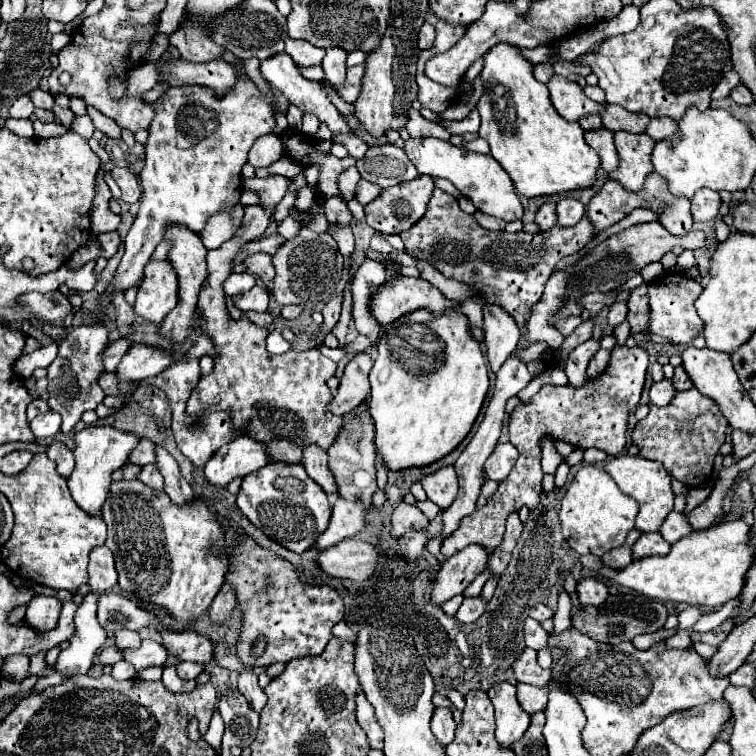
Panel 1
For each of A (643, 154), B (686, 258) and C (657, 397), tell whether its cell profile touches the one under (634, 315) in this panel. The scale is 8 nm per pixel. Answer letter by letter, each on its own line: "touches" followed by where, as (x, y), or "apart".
A: apart
B: apart
C: apart

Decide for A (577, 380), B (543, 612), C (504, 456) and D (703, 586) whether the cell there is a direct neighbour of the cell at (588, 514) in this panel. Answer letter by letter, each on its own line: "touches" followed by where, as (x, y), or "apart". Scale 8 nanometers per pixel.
A: apart
B: apart
C: apart
D: touches (591, 554)

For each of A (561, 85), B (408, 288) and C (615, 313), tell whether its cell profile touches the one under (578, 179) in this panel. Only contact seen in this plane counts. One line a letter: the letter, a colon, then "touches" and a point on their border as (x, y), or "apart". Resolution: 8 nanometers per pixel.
A: touches (555, 108)
B: apart
C: apart

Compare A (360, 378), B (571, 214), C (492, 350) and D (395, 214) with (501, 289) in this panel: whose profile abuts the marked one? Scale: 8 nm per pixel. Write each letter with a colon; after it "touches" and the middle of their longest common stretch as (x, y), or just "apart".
A: apart
B: touches (572, 225)
C: touches (508, 312)
D: touches (422, 215)

